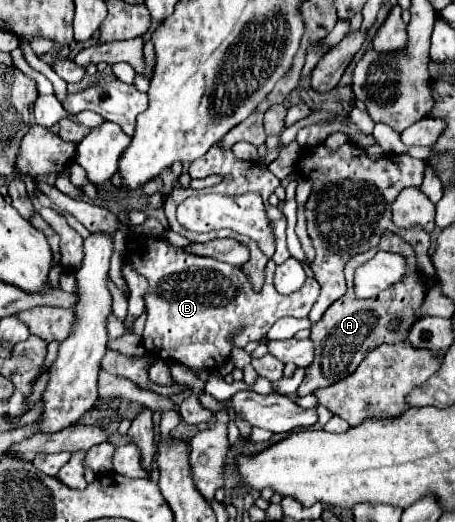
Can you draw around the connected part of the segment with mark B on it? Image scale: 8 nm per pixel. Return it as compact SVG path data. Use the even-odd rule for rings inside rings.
M147 237L137 243L133 251L125 257L133 271L139 275L147 277L149 281L149 291L145 293L145 307L147 307L147 321L143 329L143 345L149 355L163 359L163 361L177 361L187 367L195 369L219 369L225 365L231 357L233 345L243 349L249 341L261 341L267 331L273 327L275 321L283 317L307 317L317 295L319 295L319 283L315 279L307 279L301 289L291 293L291 295L281 295L277 293L273 285L273 275L275 275L275 263L269 261L265 265L265 283L261 291L253 291L247 275L241 271L241 267L215 261L211 257L199 257L193 253L183 251L181 247L171 245L165 239L157 237ZM231 331L239 331L235 337L235 343L227 341L227 335Z

